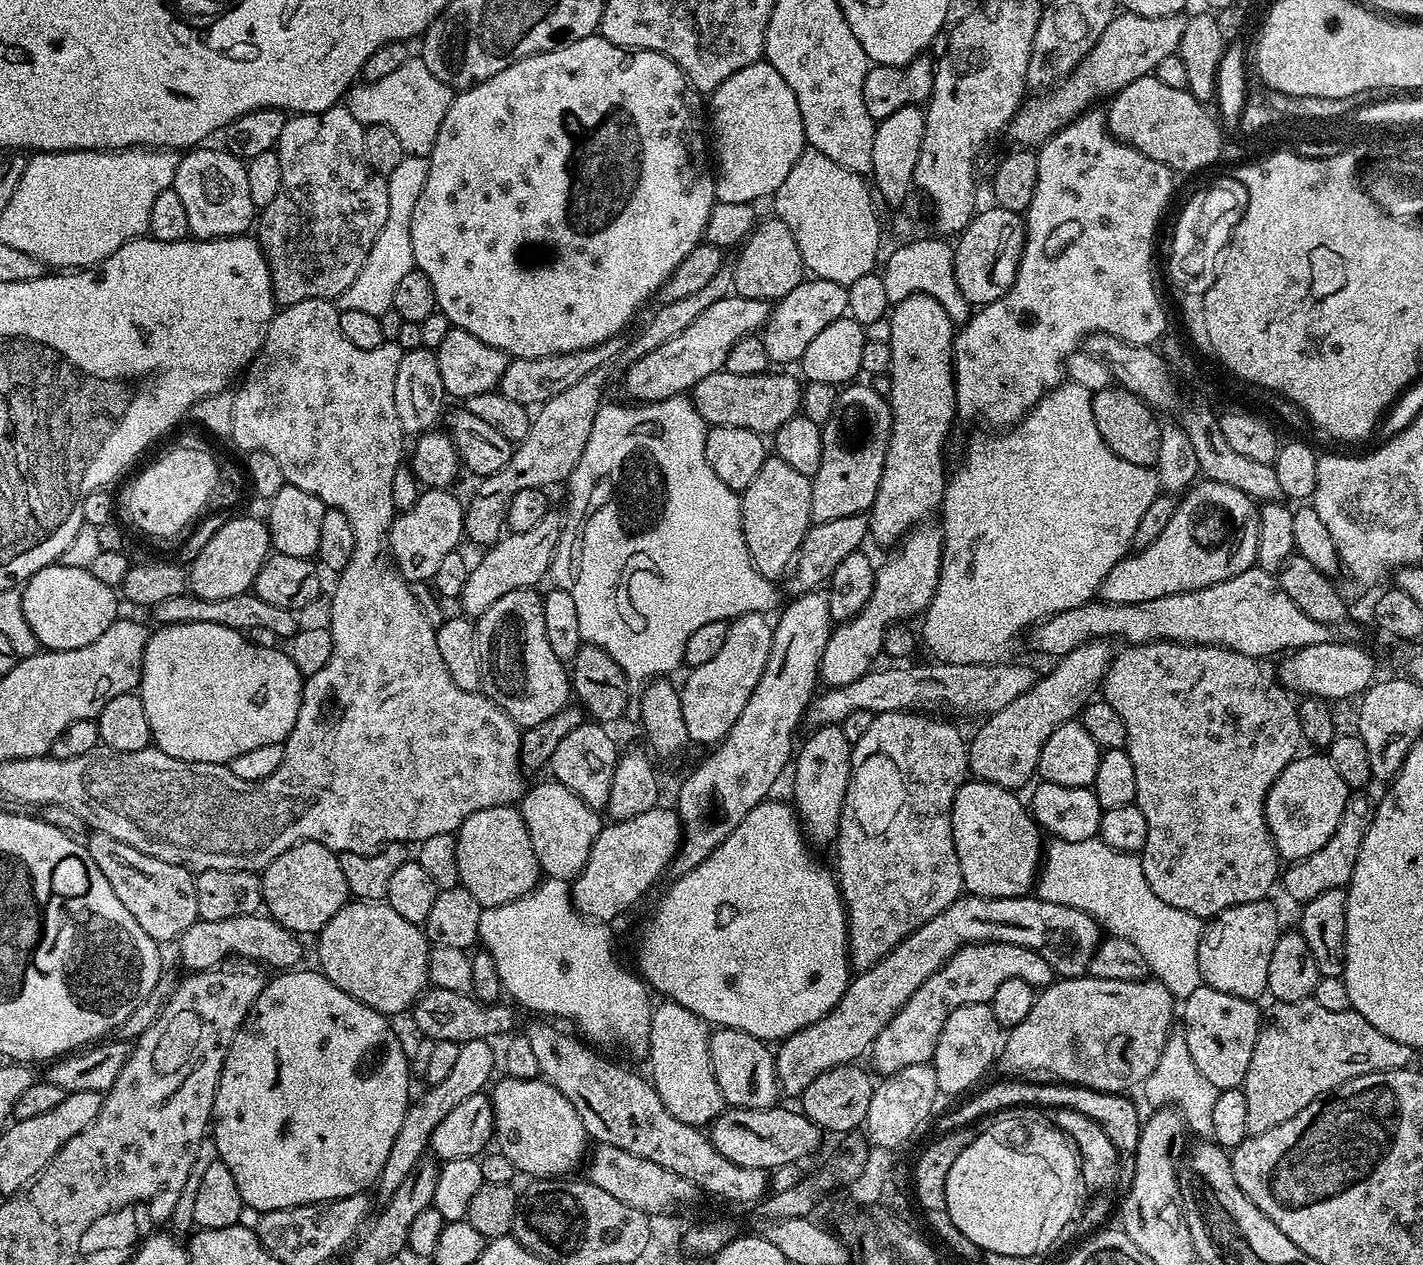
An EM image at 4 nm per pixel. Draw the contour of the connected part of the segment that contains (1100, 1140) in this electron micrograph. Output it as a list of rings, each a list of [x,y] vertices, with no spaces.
[[[1057,1108],[1051,1113],[1052,1120],[1057,1129],[1063,1132],[1065,1137],[1076,1147],[1076,1152],[1080,1155],[1080,1164],[1078,1163],[1078,1176],[1082,1181],[1082,1188],[1085,1193],[1088,1192],[1092,1197],[1088,1200],[1088,1205],[1083,1205],[1082,1212],[1086,1215],[1079,1217],[1080,1224],[1088,1230],[1096,1230],[1101,1227],[1100,1220],[1108,1216],[1108,1211],[1112,1208],[1112,1191],[1117,1191],[1120,1182],[1120,1163],[1118,1162],[1118,1150],[1114,1150],[1114,1142],[1110,1142],[1106,1130],[1094,1122],[1094,1118],[1086,1118],[1086,1114],[1078,1114],[1069,1108]]]

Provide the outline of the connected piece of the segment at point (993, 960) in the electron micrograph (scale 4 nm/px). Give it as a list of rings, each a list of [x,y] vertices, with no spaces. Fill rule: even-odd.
[[[966,944],[959,948],[938,971],[930,974],[894,1018],[878,1034],[872,1044],[870,1057],[872,1064],[887,1078],[898,1070],[906,1070],[906,1066],[927,1064],[936,1052],[938,1038],[942,1034],[942,1026],[946,1026],[946,1018],[958,1006],[967,1004],[986,1004],[994,998],[994,990],[1002,986],[1010,978],[1022,978],[1022,982],[1030,982],[1039,990],[1048,987],[1054,979],[1050,962],[1042,958],[1034,950],[1026,950],[1013,944]]]

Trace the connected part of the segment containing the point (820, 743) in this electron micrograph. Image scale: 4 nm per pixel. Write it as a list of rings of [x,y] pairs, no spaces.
[[[827,724],[807,734],[808,741],[801,748],[799,745],[794,756],[790,800],[805,837],[813,845],[831,845],[840,829],[842,806],[846,802],[846,790],[852,773],[852,744],[838,724]]]

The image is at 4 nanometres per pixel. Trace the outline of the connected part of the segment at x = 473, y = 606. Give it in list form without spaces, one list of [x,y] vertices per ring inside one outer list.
[[[546,515],[536,526],[526,530],[525,533],[509,531],[484,552],[480,561],[471,565],[464,592],[458,601],[462,606],[463,615],[469,618],[478,618],[502,594],[510,594],[510,590],[519,588],[536,588],[539,580],[548,572],[552,559],[556,556],[556,547],[560,544],[560,524]]]

